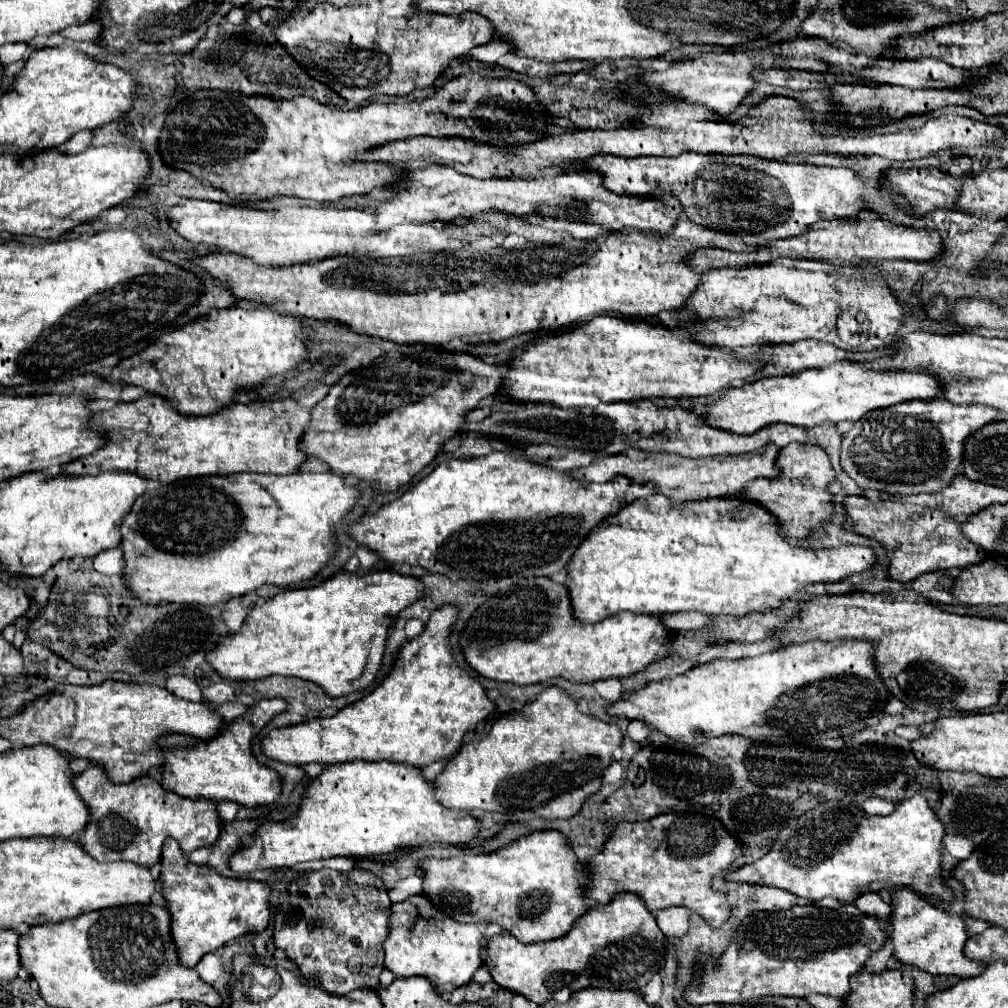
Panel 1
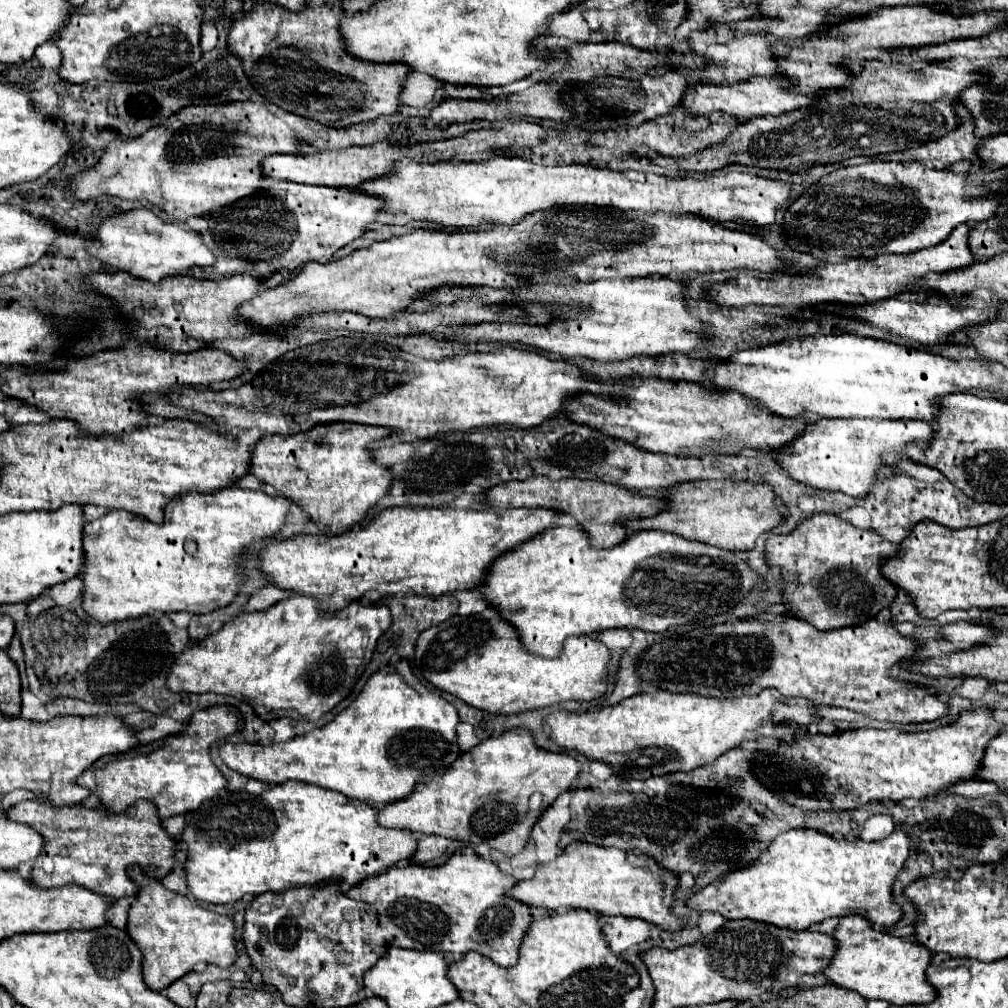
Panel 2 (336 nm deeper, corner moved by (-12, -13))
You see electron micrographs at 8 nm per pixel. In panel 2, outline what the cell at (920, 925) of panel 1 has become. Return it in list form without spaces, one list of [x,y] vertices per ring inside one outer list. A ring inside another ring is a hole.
[[[860,915],[840,917],[834,939],[836,953],[822,971],[832,985],[856,991],[864,999],[882,999],[892,1005],[922,1005],[936,997],[934,987],[924,979],[932,953],[922,945],[882,933]]]

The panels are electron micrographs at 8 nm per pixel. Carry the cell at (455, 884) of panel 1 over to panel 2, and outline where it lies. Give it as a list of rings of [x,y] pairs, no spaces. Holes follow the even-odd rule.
[[[460,847],[454,855],[438,867],[424,865],[408,865],[408,867],[392,867],[376,877],[368,877],[362,883],[350,887],[346,895],[350,899],[364,901],[374,907],[378,915],[378,923],[384,929],[384,939],[392,947],[416,949],[416,951],[440,951],[440,953],[468,953],[476,951],[482,957],[494,961],[500,967],[512,967],[518,959],[518,947],[524,929],[530,927],[528,905],[508,899],[506,891],[516,885],[514,877],[500,873],[500,869],[492,861],[480,859],[472,849]]]

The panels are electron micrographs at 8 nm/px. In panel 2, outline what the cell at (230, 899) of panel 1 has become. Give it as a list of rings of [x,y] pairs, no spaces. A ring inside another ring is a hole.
[[[130,865],[126,873],[138,887],[138,895],[128,909],[126,931],[142,951],[142,975],[146,987],[162,991],[192,971],[196,963],[212,963],[218,967],[234,963],[234,923],[230,917],[208,911],[198,903],[192,903],[188,897],[162,887],[160,881],[140,873],[138,867]]]

